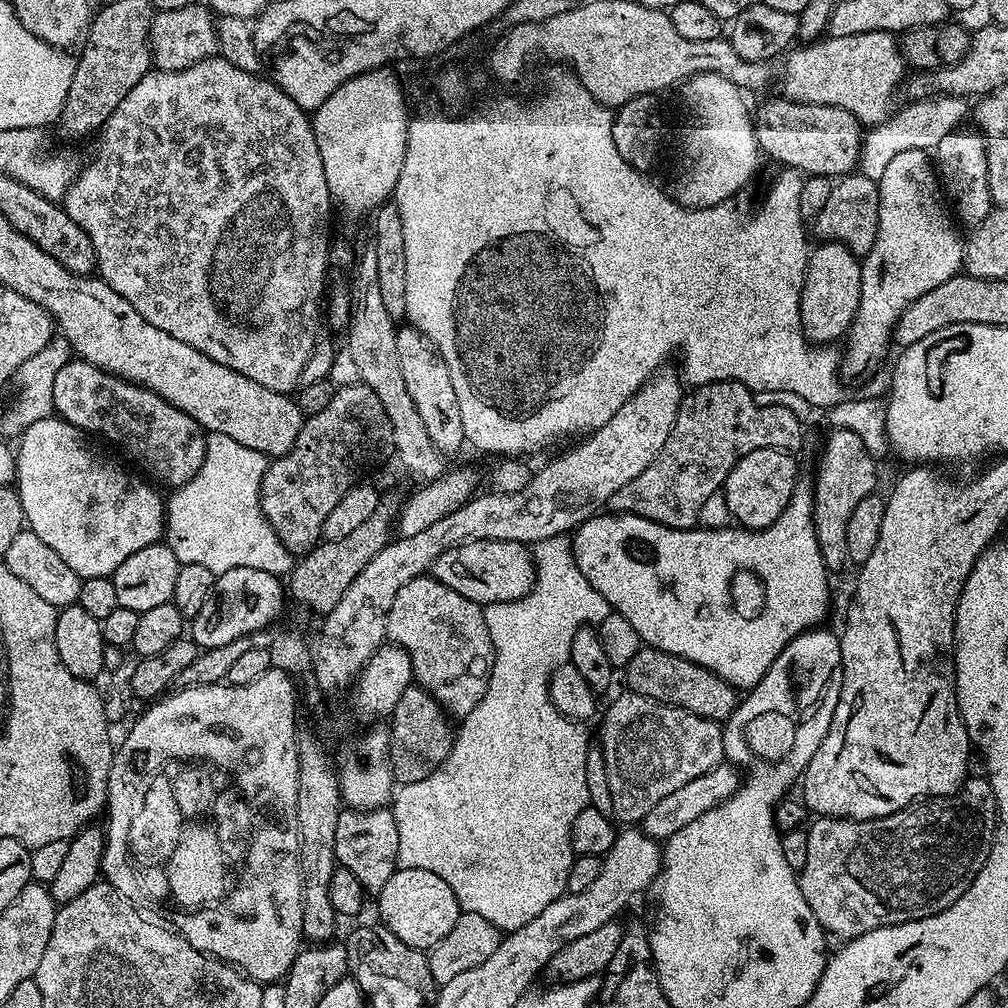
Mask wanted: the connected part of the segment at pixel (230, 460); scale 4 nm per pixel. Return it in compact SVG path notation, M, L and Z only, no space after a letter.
M217 432L207 433L206 454L204 455L202 466L182 487L175 489L171 493L172 497L169 495L166 500L166 542L170 546L170 550L174 550L174 558L178 558L178 562L181 565L194 564L196 566L206 566L206 570L210 570L216 577L223 574L226 570L234 570L242 566L250 566L254 570L266 570L268 574L274 574L281 578L289 575L294 565L294 553L281 542L278 534L274 534L270 522L260 509L260 483L269 463L269 457L263 456L258 450L250 450L250 446L242 446L242 442L234 442L234 438L226 438L226 434L218 434Z

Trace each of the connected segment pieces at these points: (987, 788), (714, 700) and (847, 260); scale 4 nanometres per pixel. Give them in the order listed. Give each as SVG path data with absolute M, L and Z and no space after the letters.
M987 775L969 776L958 791L949 796L934 796L925 799L923 802L910 804L889 816L879 816L873 820L845 820L842 816L822 816L813 819L807 825L806 831L808 833L806 838L806 866L802 866L798 870L802 898L806 898L806 906L810 906L810 910L814 910L814 918L818 918L818 922L825 932L838 934L847 942L855 936L861 936L870 930L878 930L882 926L901 924L907 920L921 920L927 916L933 916L942 910L946 910L954 902L958 902L958 898L962 898L964 891L974 882L978 870L982 870L982 866L990 854L992 839L996 837L996 799Z
M651 646L640 647L638 654L630 658L628 667L623 669L622 676L631 691L654 698L663 704L704 716L708 720L717 722L727 720L738 703L737 689L726 683L718 674L678 654L663 652Z
M820 242L809 251L808 269L800 295L800 317L804 327L804 335L809 341L821 346L832 346L841 338L847 337L849 328L852 327L858 302L862 298L862 270L861 261L844 244L833 244L831 242Z

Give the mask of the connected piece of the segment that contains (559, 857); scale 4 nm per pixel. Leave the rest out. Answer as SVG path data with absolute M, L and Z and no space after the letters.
M567 535L554 536L539 540L531 549L532 558L536 566L536 580L532 589L525 596L510 602L497 602L497 604L483 605L486 626L492 643L492 673L488 679L486 694L482 694L482 702L470 710L468 716L463 717L464 724L455 729L452 749L447 758L422 782L410 782L399 785L390 807L394 818L398 822L398 858L397 865L402 868L417 868L418 870L430 870L454 890L454 898L458 898L461 912L477 912L486 918L496 928L510 933L516 928L526 926L530 918L538 918L550 902L554 902L559 896L564 895L568 886L568 871L574 859L574 853L570 846L570 826L574 826L574 818L582 814L582 810L589 807L588 791L586 790L586 754L590 747L588 732L579 720L572 720L562 715L554 706L554 702L548 693L548 678L558 666L569 663L570 642L574 642L574 634L579 628L585 626L599 626L602 618L609 614L609 606L606 598L586 582L582 570L578 570L576 559L572 553L572 542Z

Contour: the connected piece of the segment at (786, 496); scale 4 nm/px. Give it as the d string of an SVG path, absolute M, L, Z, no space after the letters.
M763 448L746 454L730 470L724 480L723 493L730 506L732 520L745 528L765 528L774 522L786 510L790 498L796 489L797 457L782 448Z

